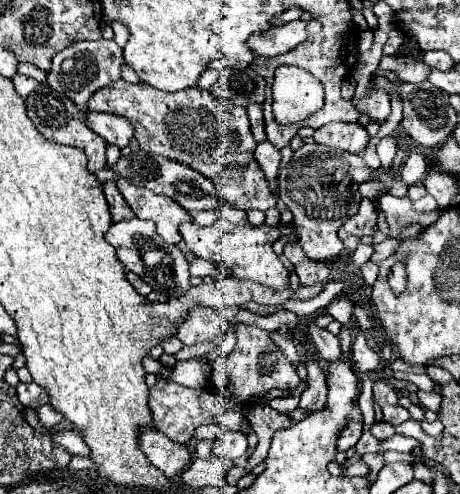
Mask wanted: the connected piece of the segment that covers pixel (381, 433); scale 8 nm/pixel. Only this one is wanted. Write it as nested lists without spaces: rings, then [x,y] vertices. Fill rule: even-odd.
[[[377,422],[372,425],[371,432],[377,439],[384,440],[395,434],[395,426],[385,422]]]

